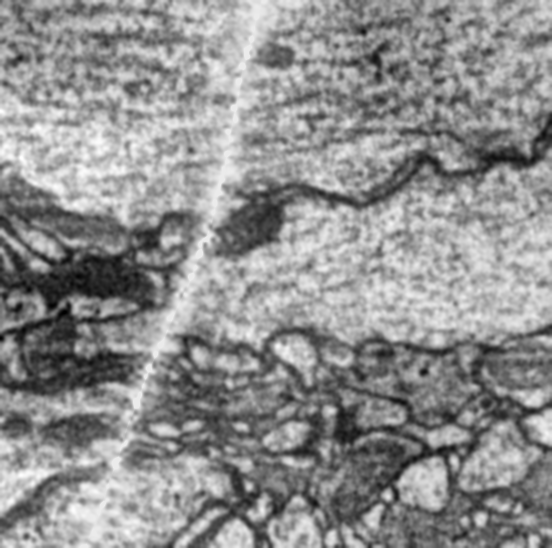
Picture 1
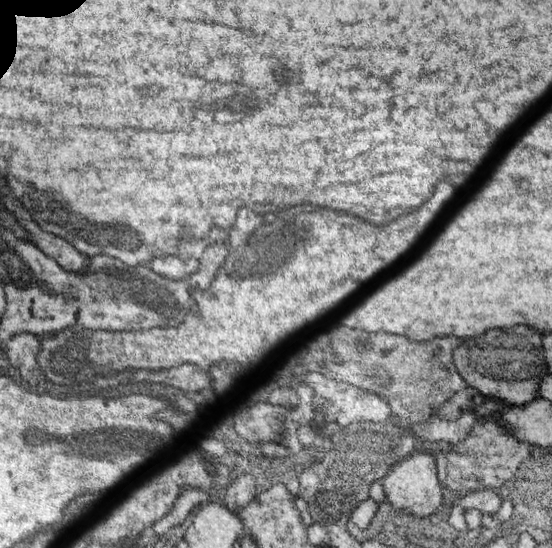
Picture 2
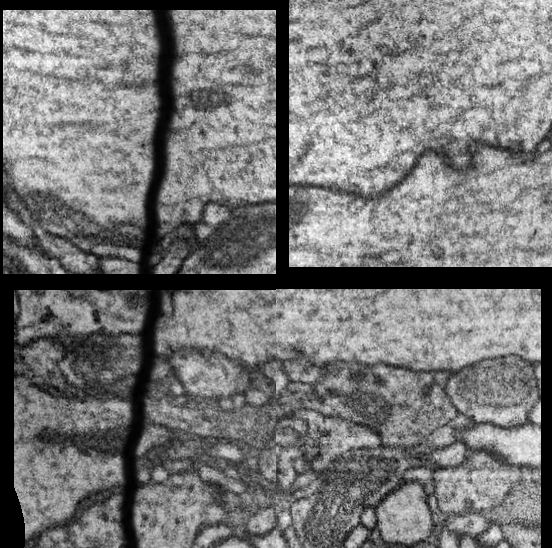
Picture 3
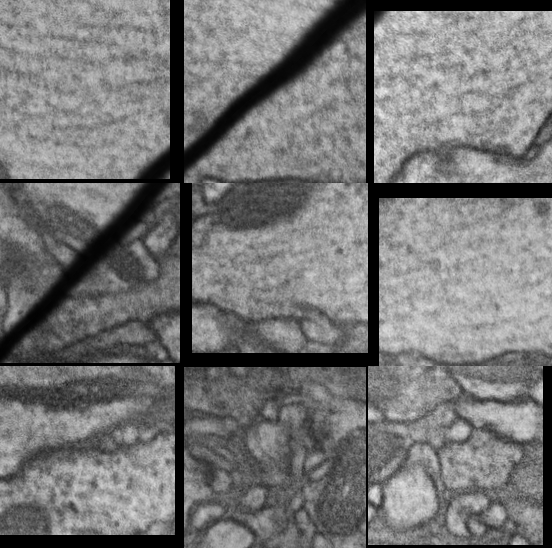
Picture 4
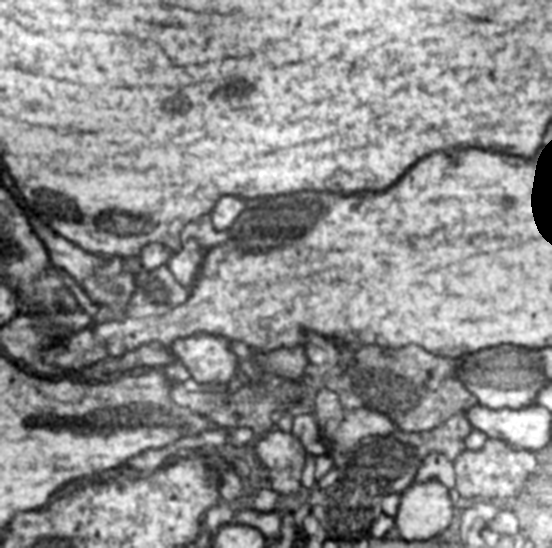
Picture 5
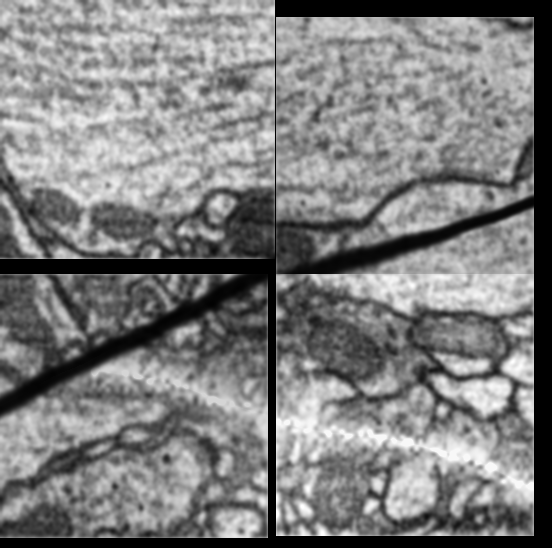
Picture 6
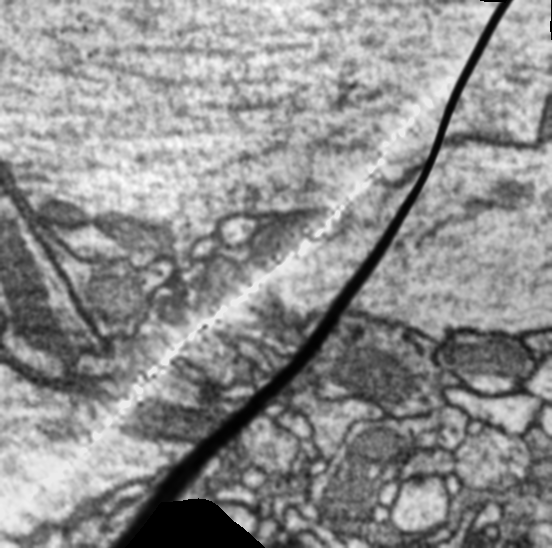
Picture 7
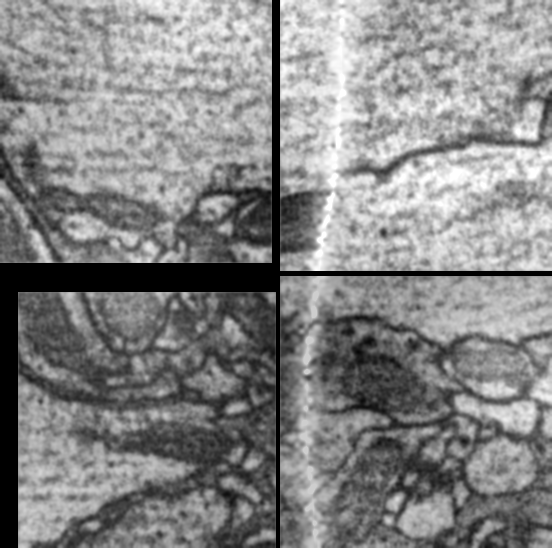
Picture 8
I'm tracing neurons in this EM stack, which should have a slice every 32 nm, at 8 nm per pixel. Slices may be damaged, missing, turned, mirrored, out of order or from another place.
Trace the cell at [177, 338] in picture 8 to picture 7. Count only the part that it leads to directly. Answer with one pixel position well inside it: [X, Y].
[169, 312]

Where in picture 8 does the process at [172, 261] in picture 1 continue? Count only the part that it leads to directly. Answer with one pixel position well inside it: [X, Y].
[128, 309]

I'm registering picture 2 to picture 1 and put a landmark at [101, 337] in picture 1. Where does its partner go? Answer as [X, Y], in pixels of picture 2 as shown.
[119, 347]

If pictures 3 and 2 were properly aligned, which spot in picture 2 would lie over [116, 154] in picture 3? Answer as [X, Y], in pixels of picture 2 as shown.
[107, 153]

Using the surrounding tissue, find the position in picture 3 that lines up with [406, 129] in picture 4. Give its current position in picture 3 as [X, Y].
[420, 126]

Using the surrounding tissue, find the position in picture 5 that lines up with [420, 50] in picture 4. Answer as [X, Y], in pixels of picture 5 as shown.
[433, 57]

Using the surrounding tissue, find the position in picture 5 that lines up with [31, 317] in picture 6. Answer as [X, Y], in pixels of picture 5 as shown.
[41, 309]

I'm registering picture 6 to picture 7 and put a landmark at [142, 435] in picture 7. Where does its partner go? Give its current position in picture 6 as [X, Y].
[112, 396]

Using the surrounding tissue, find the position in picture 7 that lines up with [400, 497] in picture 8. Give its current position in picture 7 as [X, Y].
[393, 490]

